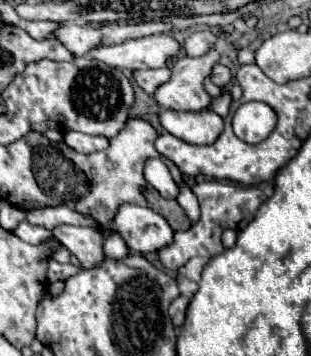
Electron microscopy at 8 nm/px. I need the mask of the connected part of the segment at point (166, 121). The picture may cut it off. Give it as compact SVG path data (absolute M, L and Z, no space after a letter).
M161 110L161 126L187 144L213 144L223 132L223 120L211 112L171 112Z

